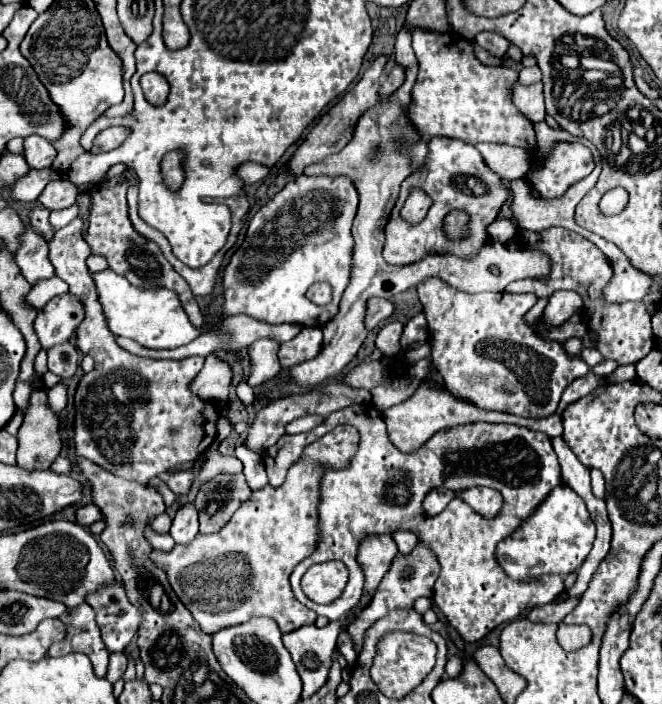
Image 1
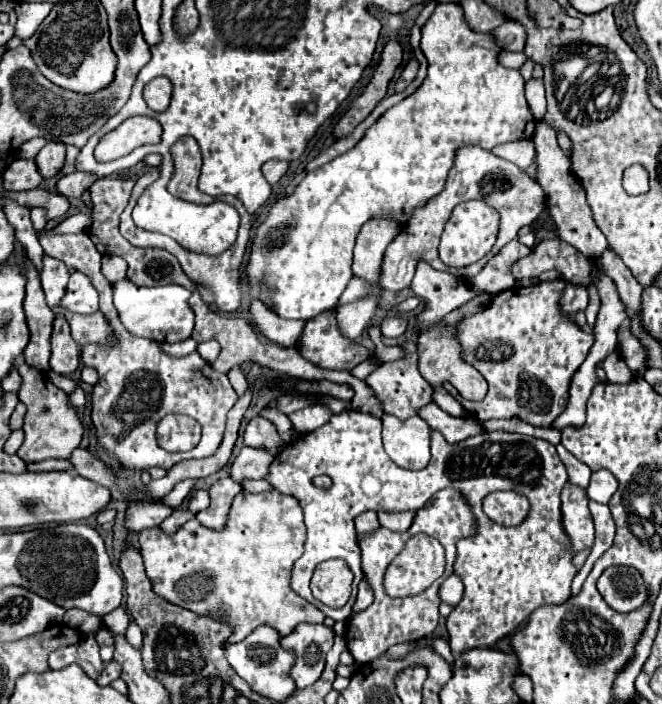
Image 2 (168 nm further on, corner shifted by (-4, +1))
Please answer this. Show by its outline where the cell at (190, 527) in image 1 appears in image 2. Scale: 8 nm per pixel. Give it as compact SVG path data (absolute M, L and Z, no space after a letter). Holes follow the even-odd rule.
M195 489L193 493L191 493L191 499L189 499L189 511L193 513L193 515L197 515L199 511L203 511L203 509L207 509L209 507L209 493L207 491L203 491L203 489Z

